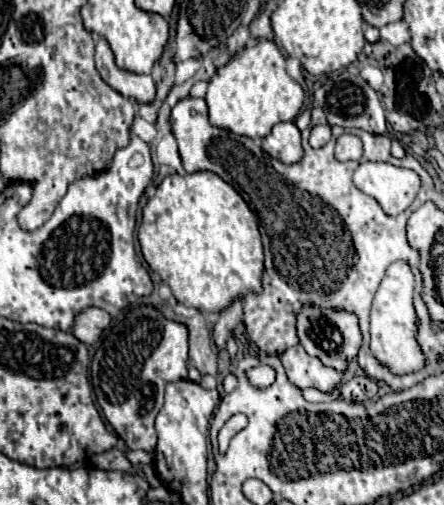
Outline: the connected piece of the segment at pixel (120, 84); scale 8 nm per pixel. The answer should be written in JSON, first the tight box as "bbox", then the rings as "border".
{"bbox":[95,36,155,102],"border":[[[99,36],[95,46],[95,66],[101,74],[101,78],[119,94],[127,98],[135,98],[137,102],[151,102],[155,98],[155,82],[151,76],[135,74],[129,70],[123,70],[115,64],[113,50],[109,42]]]}

